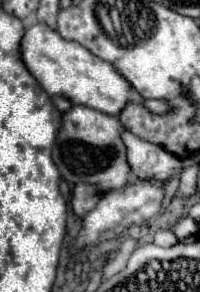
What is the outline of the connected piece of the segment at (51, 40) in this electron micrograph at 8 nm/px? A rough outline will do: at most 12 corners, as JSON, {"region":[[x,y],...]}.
{"region":[[47,23],[25,29],[21,59],[49,95],[107,115],[127,101],[165,113]]}

